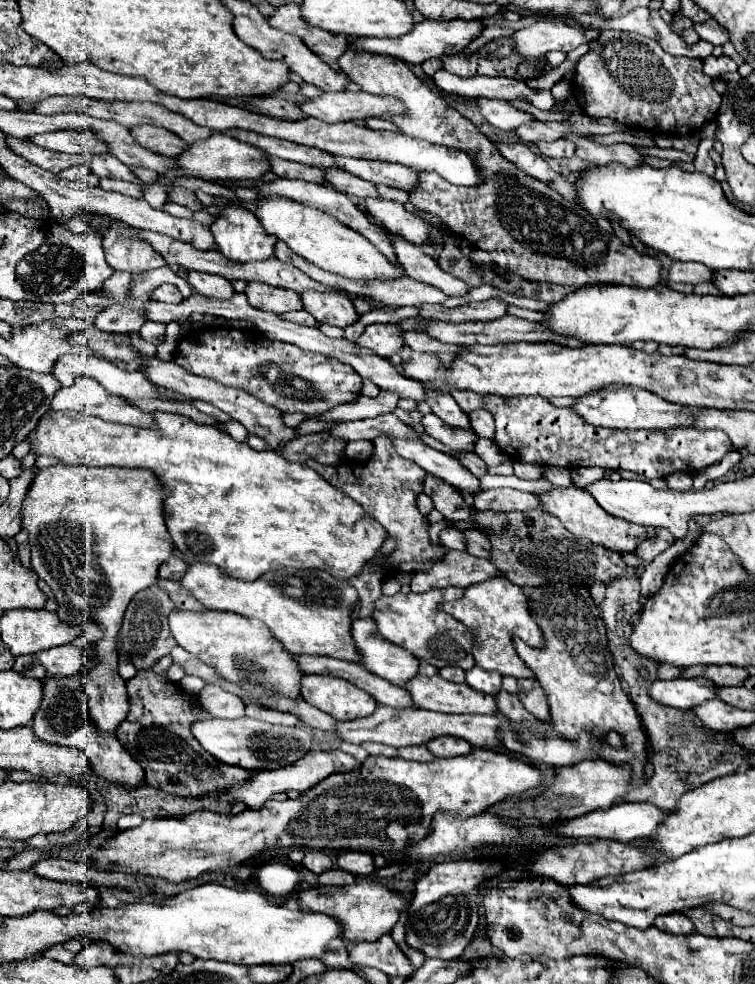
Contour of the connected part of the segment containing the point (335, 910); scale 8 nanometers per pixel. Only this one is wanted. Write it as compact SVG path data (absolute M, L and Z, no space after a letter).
M360 881L352 887L312 887L306 891L298 891L300 909L308 913L326 913L328 917L336 919L346 941L374 941L390 933L404 903L406 901L400 893L390 891L374 881Z

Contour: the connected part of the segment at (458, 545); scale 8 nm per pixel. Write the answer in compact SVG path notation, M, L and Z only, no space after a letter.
M442 529L440 533L440 541L442 545L446 545L448 549L456 549L456 551L466 551L466 539L464 533L460 529Z

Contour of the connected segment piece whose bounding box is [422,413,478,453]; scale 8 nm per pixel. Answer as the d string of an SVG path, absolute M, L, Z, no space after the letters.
M432 413L422 417L422 425L424 425L424 429L430 437L438 439L440 443L450 447L452 451L470 451L470 453L474 453L474 445L478 441L478 435L474 431L462 429L462 427L450 427L450 425L442 423Z

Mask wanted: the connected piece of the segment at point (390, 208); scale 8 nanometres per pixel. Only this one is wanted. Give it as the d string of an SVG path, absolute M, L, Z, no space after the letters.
M366 199L366 211L382 221L388 231L402 235L406 241L414 245L426 245L430 243L432 227L424 223L418 215L404 209L404 205L386 201L386 199Z

